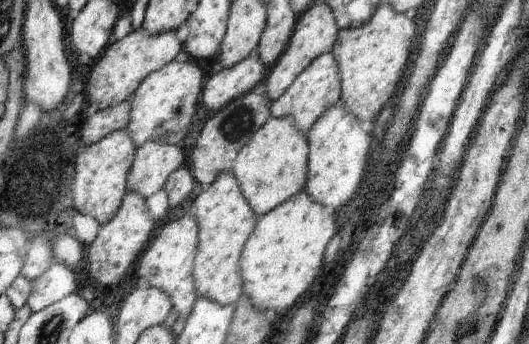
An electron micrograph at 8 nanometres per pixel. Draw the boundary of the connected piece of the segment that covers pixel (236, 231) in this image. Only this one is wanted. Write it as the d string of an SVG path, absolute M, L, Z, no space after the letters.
M234 173L220 174L216 181L194 200L192 210L199 223L199 249L195 259L195 286L200 298L210 298L220 305L238 304L243 293L243 277L239 264L244 246L255 232L259 217L243 194L240 182Z

